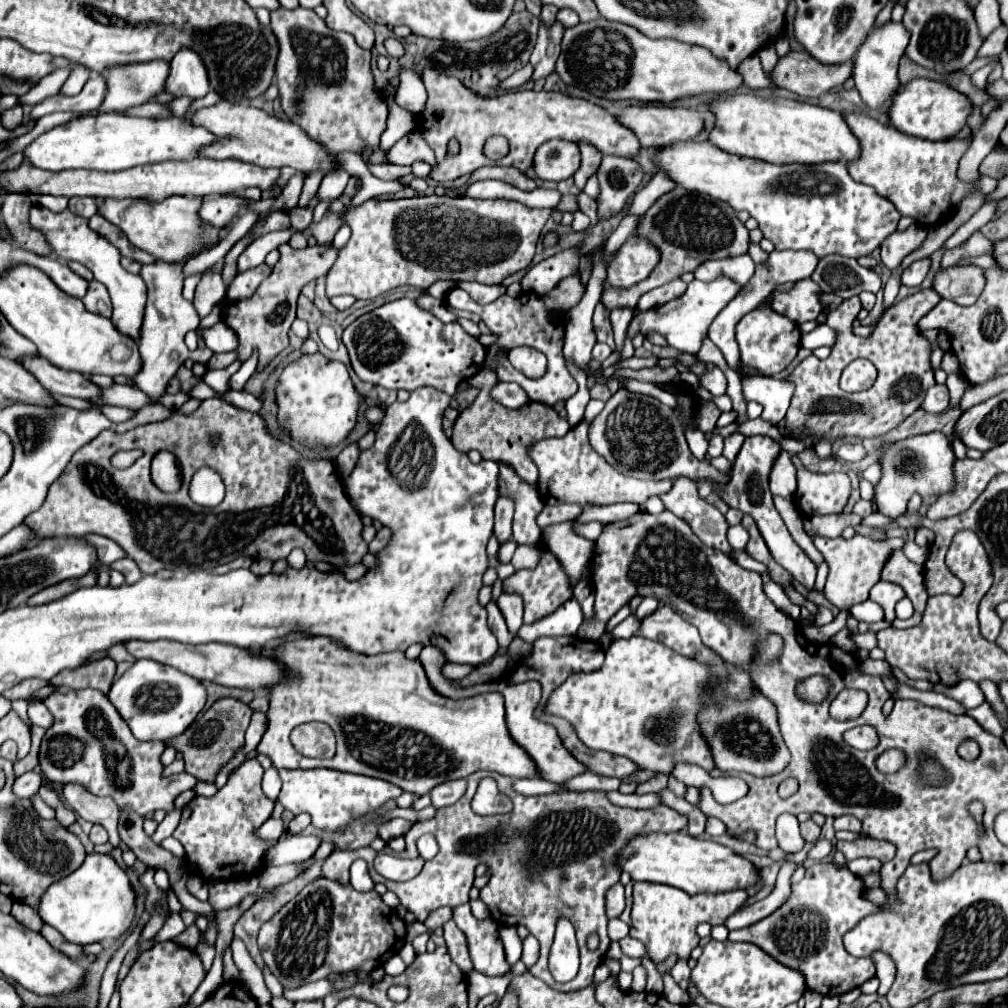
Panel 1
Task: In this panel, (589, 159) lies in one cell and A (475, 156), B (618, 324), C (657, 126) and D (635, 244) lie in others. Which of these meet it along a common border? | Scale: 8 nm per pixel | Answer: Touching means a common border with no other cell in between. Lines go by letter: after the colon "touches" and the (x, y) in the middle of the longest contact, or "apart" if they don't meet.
A: touches (593, 146)
B: apart
C: apart
D: apart

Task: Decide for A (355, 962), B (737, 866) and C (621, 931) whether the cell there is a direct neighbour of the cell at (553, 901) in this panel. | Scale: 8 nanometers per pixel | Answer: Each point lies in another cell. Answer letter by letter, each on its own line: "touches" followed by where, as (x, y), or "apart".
A: touches (334, 880)
B: touches (643, 833)
C: touches (606, 931)

